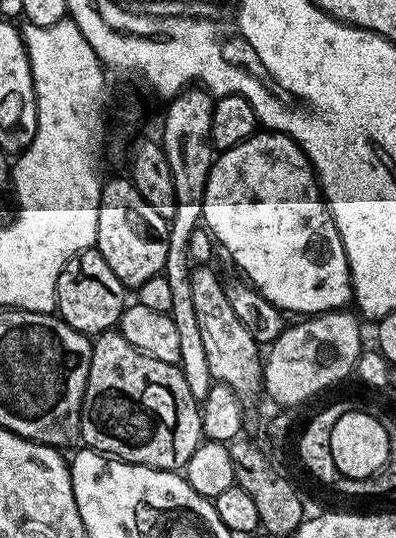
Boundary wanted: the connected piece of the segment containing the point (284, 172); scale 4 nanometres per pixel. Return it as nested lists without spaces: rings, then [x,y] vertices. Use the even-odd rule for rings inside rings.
[[[258,132],[243,140],[243,144],[235,144],[235,148],[220,151],[214,157],[207,180],[203,222],[216,245],[220,249],[222,246],[233,257],[234,264],[250,278],[246,279],[253,289],[282,312],[297,314],[293,316],[326,314],[329,310],[348,307],[354,301],[343,240],[321,193],[317,173],[301,145],[286,134]]]

